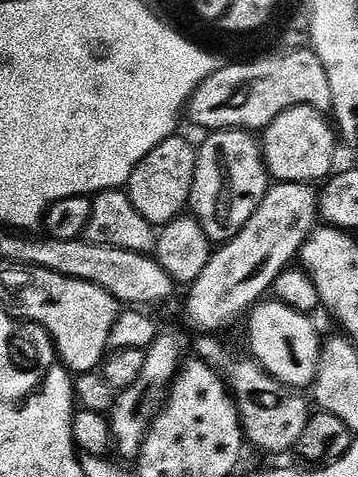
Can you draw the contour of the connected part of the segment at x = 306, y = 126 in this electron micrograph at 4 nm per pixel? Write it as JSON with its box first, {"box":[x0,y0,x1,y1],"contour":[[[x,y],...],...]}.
{"box":[260,103,339,185],"contour":[[[295,103],[266,126],[260,144],[262,156],[266,159],[266,169],[275,182],[291,181],[301,185],[322,183],[335,172],[334,148],[337,147],[339,138],[335,126],[328,117],[326,122],[326,117],[323,110],[313,109],[308,103]]]}

